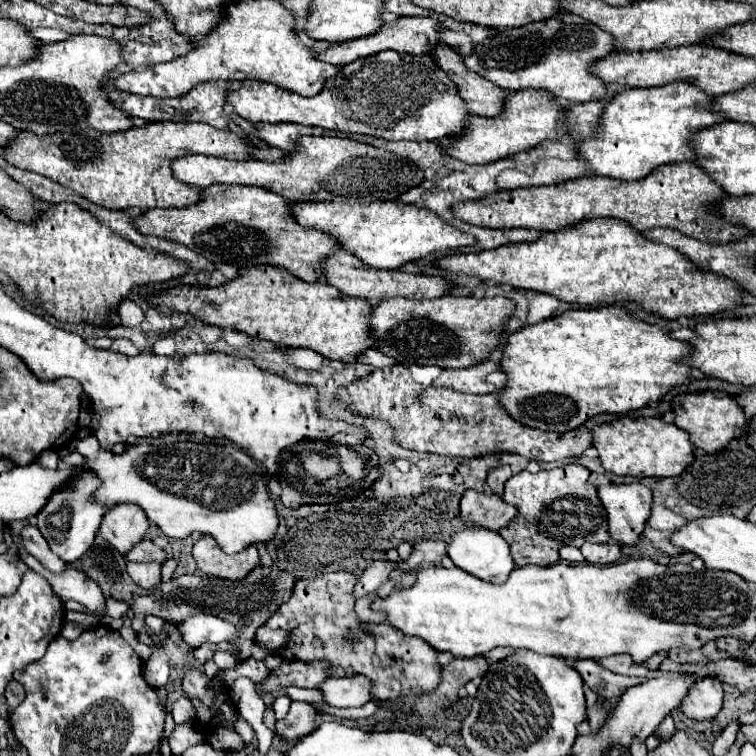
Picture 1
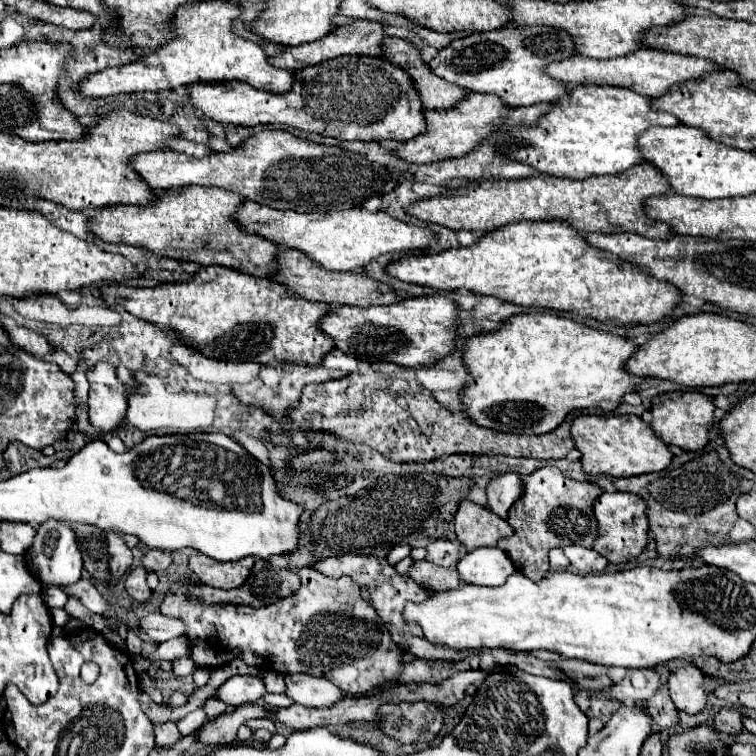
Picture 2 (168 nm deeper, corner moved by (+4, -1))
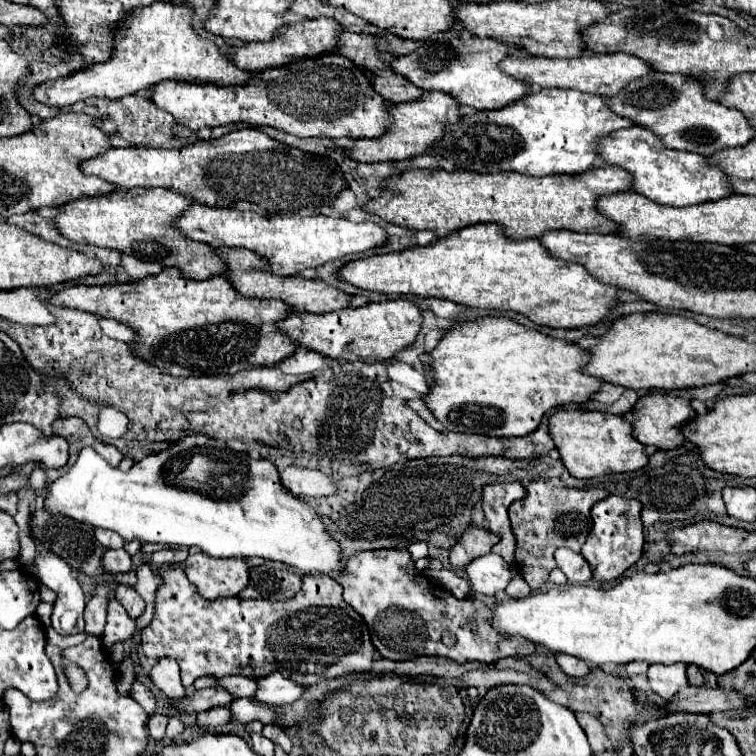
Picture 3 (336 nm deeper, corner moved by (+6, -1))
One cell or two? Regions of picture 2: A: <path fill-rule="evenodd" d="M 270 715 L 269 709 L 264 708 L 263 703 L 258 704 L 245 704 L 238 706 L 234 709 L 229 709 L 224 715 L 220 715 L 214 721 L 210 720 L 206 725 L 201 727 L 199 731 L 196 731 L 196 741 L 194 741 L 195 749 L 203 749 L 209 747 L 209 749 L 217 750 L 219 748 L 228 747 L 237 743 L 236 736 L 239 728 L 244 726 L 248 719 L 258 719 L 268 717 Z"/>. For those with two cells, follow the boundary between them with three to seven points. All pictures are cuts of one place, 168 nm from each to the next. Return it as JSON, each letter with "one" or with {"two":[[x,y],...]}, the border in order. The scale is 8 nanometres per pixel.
{"A":"one"}

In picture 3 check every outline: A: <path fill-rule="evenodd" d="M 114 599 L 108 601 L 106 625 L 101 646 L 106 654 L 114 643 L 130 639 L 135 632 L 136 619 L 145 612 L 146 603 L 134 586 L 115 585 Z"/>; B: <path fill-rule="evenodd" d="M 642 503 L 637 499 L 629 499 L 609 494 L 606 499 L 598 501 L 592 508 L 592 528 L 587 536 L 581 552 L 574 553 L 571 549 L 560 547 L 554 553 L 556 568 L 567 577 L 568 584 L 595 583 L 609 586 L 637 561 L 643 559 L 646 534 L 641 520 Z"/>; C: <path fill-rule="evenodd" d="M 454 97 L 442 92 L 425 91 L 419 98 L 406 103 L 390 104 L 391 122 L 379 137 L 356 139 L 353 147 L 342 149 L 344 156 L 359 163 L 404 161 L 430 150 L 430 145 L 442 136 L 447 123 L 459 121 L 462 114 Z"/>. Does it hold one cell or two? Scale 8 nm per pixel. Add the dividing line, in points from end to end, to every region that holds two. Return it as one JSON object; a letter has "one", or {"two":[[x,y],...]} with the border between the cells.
{"A":{"two":[[114,599],[124,610],[135,620]]},"B":{"two":[[581,552],[580,554],[592,573],[592,580]]},"C":"one"}

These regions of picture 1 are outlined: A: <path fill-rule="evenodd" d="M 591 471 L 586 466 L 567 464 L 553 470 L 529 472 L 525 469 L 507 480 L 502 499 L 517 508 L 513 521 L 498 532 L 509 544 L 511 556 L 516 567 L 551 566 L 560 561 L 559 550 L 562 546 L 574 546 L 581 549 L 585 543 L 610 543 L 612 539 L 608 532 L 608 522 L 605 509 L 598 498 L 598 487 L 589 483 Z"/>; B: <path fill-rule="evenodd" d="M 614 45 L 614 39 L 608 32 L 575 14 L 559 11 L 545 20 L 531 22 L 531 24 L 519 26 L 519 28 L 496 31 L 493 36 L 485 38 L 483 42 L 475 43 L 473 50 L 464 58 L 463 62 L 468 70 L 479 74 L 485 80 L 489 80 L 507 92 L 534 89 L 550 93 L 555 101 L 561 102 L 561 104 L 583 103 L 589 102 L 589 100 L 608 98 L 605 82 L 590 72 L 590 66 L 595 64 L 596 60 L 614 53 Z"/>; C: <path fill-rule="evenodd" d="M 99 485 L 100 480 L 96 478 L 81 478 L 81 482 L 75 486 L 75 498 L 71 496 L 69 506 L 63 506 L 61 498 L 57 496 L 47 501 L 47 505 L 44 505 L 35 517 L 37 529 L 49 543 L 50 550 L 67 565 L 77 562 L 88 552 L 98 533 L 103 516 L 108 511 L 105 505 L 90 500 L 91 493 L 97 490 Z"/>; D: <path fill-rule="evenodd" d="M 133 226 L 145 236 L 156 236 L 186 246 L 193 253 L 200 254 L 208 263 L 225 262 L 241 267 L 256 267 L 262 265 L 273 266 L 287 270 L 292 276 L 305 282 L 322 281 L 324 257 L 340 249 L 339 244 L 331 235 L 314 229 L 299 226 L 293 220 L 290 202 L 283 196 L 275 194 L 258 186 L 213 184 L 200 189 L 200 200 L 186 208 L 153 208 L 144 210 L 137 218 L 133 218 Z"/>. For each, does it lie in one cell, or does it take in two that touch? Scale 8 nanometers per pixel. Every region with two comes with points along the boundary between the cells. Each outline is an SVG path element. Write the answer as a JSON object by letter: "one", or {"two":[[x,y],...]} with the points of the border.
{"A":"one","B":"one","C":"one","D":"one"}

